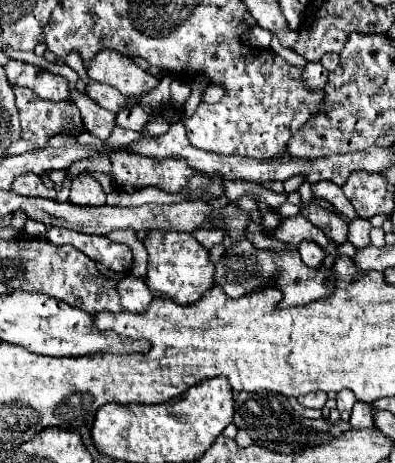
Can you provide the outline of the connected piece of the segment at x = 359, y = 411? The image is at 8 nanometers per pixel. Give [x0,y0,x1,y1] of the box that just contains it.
[349,401,373,429]

